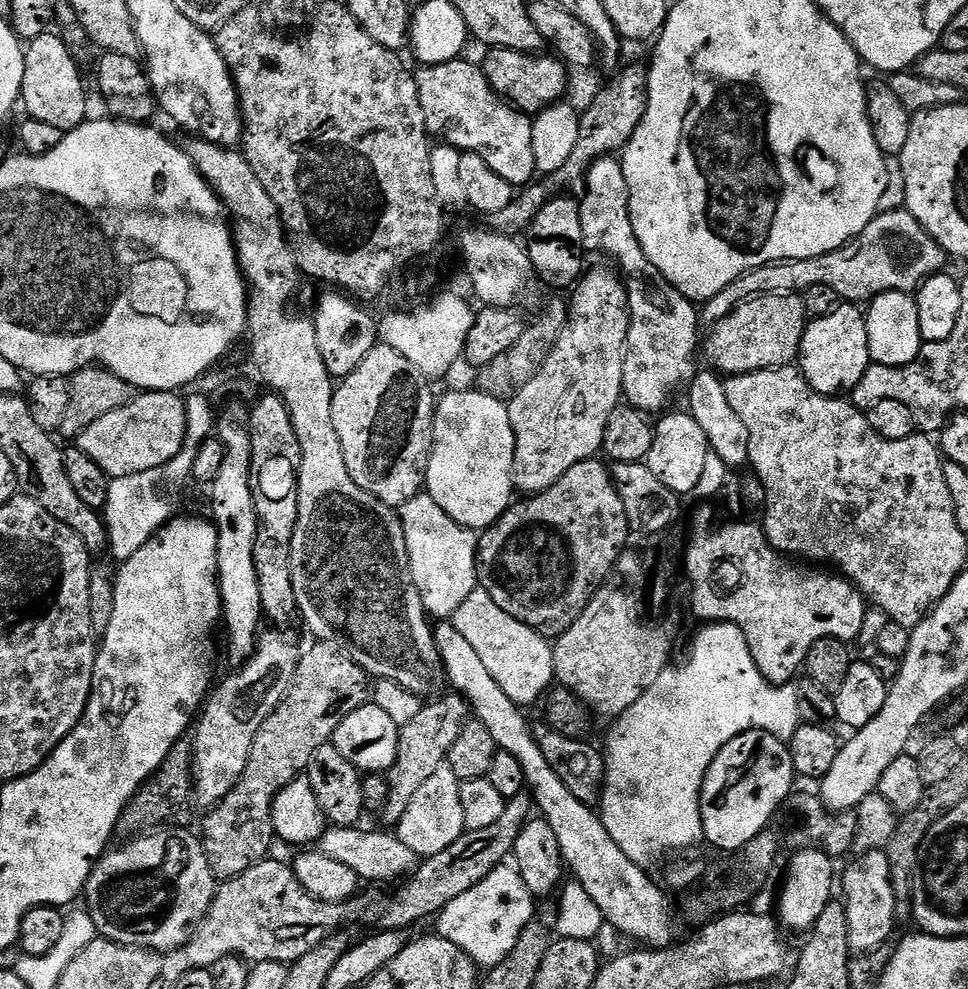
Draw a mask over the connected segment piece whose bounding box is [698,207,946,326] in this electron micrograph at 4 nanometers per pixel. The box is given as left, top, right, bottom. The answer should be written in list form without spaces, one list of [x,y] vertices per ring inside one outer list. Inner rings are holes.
[[[903,207],[893,212],[880,212],[868,223],[866,230],[852,240],[847,240],[841,248],[818,258],[805,260],[779,260],[754,270],[746,270],[730,286],[718,290],[714,298],[703,301],[698,312],[701,325],[717,324],[726,314],[748,300],[751,296],[766,294],[803,294],[810,286],[830,286],[837,297],[844,302],[871,302],[884,292],[915,293],[920,283],[928,276],[937,275],[946,261],[946,254],[930,234]]]

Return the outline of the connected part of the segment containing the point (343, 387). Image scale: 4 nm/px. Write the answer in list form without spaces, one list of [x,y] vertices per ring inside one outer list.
[[[377,343],[349,376],[339,381],[332,394],[334,430],[338,430],[338,442],[342,442],[342,458],[346,458],[350,478],[354,478],[362,490],[397,510],[419,495],[426,484],[428,456],[432,452],[432,423],[438,403],[437,397],[432,397],[431,387],[428,377],[410,362],[410,358]]]

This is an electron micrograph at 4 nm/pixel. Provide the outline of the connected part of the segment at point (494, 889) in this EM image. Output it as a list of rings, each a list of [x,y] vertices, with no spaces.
[[[501,866],[494,869],[474,890],[454,898],[450,906],[440,911],[435,921],[435,931],[442,938],[454,942],[481,969],[487,970],[500,964],[514,950],[522,930],[534,919],[534,897],[515,867]]]

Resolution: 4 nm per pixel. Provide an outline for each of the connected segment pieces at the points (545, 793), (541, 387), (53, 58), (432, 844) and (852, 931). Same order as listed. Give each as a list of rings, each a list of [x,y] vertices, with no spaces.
[[[450,622],[437,623],[434,631],[447,683],[452,683],[451,691],[467,700],[471,715],[480,720],[486,730],[490,730],[490,738],[494,738],[497,749],[510,754],[517,760],[518,766],[522,766],[524,782],[535,811],[554,830],[563,867],[569,873],[572,871],[571,879],[580,884],[590,898],[594,898],[594,906],[598,906],[602,920],[610,927],[637,940],[640,943],[637,945],[649,949],[669,947],[677,937],[676,924],[672,921],[672,904],[664,897],[665,889],[659,883],[656,885],[644,873],[647,871],[635,864],[628,853],[620,849],[618,842],[610,838],[606,826],[600,821],[599,811],[578,802],[578,798],[566,790],[562,778],[554,774],[542,750],[536,745],[522,708],[506,696],[506,690],[490,676],[466,638]]]
[[[589,267],[576,281],[570,292],[568,317],[556,345],[538,374],[534,374],[534,378],[530,378],[530,382],[526,382],[526,386],[507,401],[516,447],[512,483],[519,491],[520,488],[524,491],[521,493],[544,492],[554,486],[570,466],[593,459],[604,446],[606,418],[610,418],[617,404],[621,403],[624,394],[622,370],[628,342],[628,291],[624,289],[619,271],[608,268]]]
[[[49,30],[38,38],[27,41],[24,53],[24,73],[20,87],[22,108],[27,115],[49,126],[58,126],[64,133],[71,132],[79,124],[85,123],[88,112],[88,92],[84,89],[84,80],[80,77],[80,68],[76,65],[73,49],[69,48],[63,35]]]
[[[448,763],[440,764],[430,779],[418,789],[418,794],[406,806],[406,814],[402,814],[394,834],[418,858],[427,858],[446,850],[446,846],[454,846],[458,838],[466,831],[462,822],[462,781],[456,777]]]
[[[887,851],[862,852],[844,872],[844,910],[848,927],[848,946],[853,953],[874,952],[889,943],[896,928],[896,895]]]

